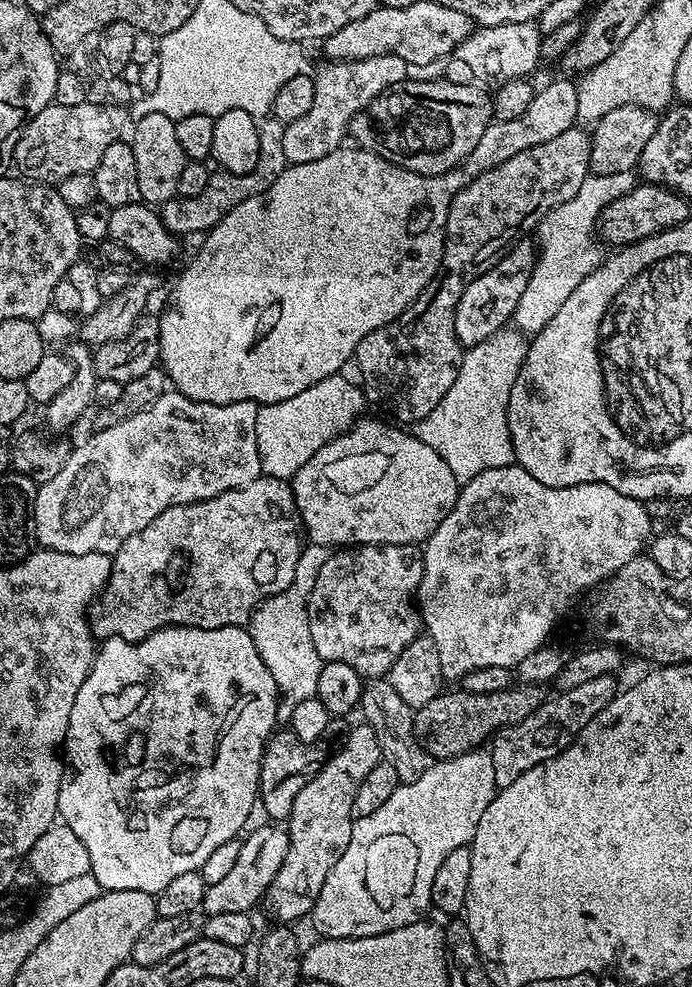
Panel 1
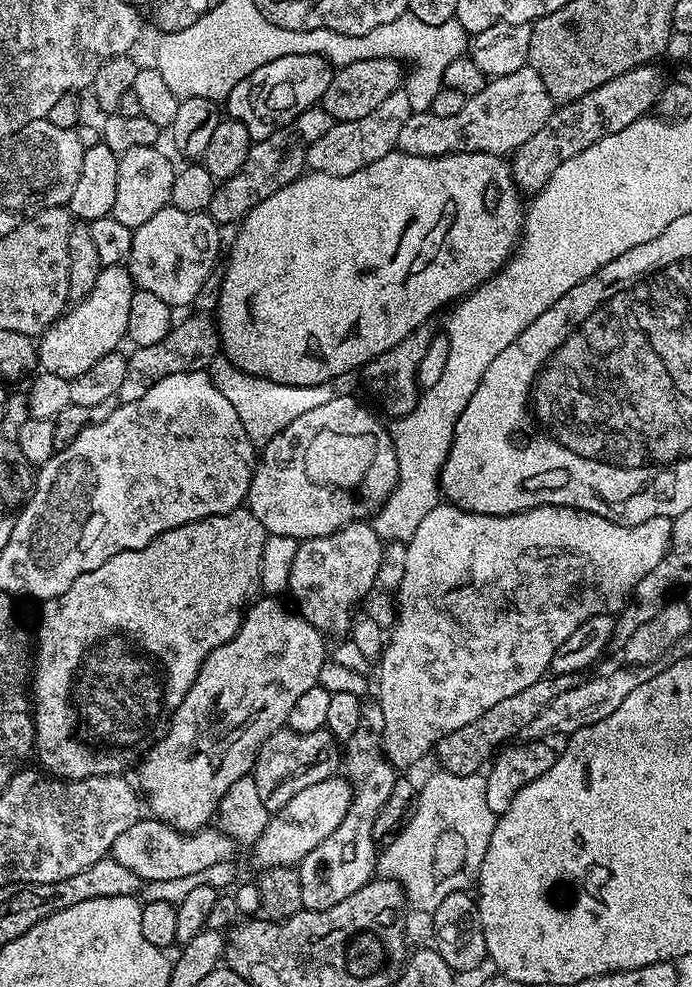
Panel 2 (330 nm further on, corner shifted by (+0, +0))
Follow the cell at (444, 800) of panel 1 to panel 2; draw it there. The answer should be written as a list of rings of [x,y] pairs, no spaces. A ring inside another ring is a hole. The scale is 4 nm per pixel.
[[[436,770],[436,773],[429,778],[428,781],[423,785],[422,783],[418,788],[418,795],[416,798],[416,807],[412,810],[412,815],[408,818],[408,823],[405,824],[404,829],[401,830],[396,837],[390,841],[389,844],[383,845],[382,851],[378,856],[378,872],[381,877],[387,878],[389,880],[397,880],[400,887],[404,889],[404,895],[406,897],[407,903],[412,904],[420,912],[425,912],[425,914],[431,914],[435,912],[438,906],[442,906],[442,898],[446,898],[450,894],[455,892],[463,892],[469,886],[468,883],[475,881],[480,874],[480,867],[482,862],[488,856],[488,847],[490,846],[490,834],[496,832],[496,825],[498,823],[498,817],[493,814],[490,810],[490,805],[486,803],[486,782],[484,781],[484,776],[477,774],[475,776],[459,776],[458,774],[450,774],[443,770]]]

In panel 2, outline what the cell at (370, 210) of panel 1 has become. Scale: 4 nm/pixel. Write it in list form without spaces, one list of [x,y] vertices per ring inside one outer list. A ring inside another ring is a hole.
[[[393,150],[386,154],[386,158],[378,158],[378,162],[370,162],[370,166],[362,170],[354,170],[354,174],[331,176],[313,171],[302,174],[294,182],[282,186],[282,190],[270,194],[266,202],[254,206],[254,210],[250,210],[239,225],[240,233],[237,234],[236,241],[232,244],[232,253],[228,256],[228,268],[223,269],[220,301],[216,303],[214,313],[216,326],[220,329],[223,355],[246,374],[254,374],[258,378],[266,378],[270,382],[286,386],[327,384],[337,378],[338,374],[363,369],[375,356],[398,346],[398,342],[402,342],[406,334],[429,323],[433,319],[431,316],[439,308],[447,309],[455,305],[508,263],[508,257],[515,252],[524,227],[526,208],[523,203],[520,205],[520,199],[522,196],[512,181],[509,161],[502,156],[481,152],[466,151],[456,152],[452,156],[418,158]]]

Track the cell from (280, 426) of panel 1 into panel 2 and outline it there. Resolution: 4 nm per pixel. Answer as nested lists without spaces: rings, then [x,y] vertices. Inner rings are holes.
[[[223,354],[212,359],[210,375],[214,386],[218,386],[218,390],[230,402],[230,406],[234,406],[234,411],[242,421],[242,430],[246,430],[246,438],[250,438],[250,442],[257,446],[268,444],[270,438],[286,430],[286,426],[290,426],[294,418],[302,418],[302,414],[308,413],[309,410],[326,406],[326,402],[330,402],[333,397],[331,383],[286,386],[278,382],[270,382],[266,378],[246,374],[238,366],[231,364]]]

